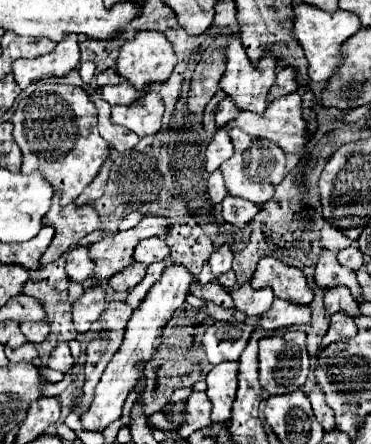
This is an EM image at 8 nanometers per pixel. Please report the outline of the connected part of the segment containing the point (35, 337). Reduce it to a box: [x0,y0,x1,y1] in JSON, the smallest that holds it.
[21,322,49,344]

